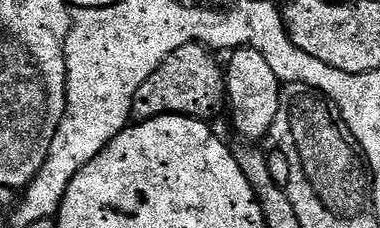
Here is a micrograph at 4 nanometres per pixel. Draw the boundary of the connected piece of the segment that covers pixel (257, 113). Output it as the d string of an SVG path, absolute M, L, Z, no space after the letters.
M240 48L228 58L231 59L225 62L225 102L228 107L231 105L229 121L234 133L248 140L266 139L279 107L279 78L273 76L273 68L256 50Z

